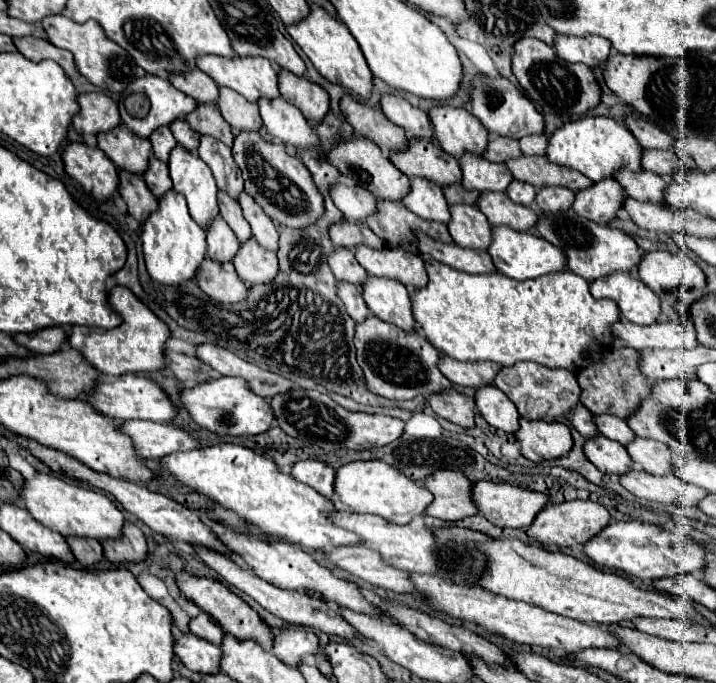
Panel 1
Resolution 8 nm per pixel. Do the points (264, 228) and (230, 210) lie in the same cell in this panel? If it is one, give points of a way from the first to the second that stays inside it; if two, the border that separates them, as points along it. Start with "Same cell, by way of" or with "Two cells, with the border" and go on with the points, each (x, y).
Two cells, with the border (239, 201), (239, 204), (242, 208), (242, 213), (244, 214), (245, 220), (249, 222), (250, 229), (252, 230), (254, 237)

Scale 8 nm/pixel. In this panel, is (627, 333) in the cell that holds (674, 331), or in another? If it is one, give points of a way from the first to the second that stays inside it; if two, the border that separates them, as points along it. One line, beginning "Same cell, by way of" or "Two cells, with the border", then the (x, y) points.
Same cell, by way of (651, 342)

